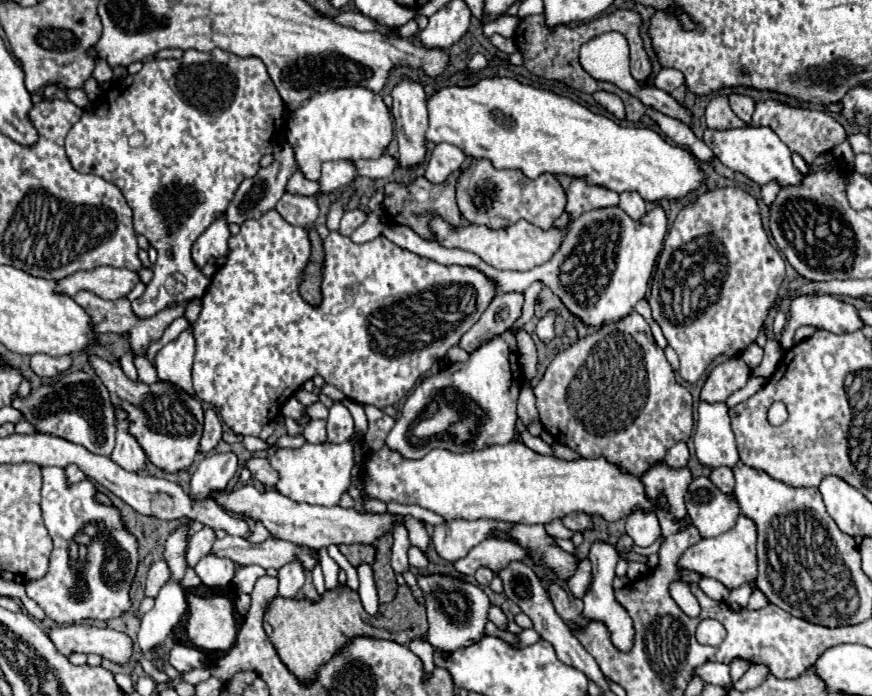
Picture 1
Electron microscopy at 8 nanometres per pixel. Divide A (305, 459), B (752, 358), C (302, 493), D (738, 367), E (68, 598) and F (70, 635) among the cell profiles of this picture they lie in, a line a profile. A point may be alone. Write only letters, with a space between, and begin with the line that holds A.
A C
B
D
E
F

